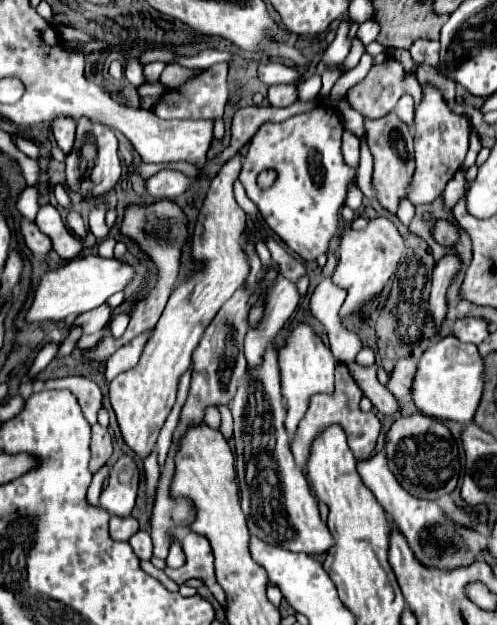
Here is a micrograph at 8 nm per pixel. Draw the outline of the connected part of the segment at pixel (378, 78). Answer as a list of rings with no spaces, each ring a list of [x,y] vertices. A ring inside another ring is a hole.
[[[388,56],[384,62],[374,64],[374,66],[370,68],[368,76],[366,76],[362,82],[354,84],[354,86],[348,90],[346,98],[348,98],[348,102],[352,104],[352,108],[358,110],[362,116],[380,118],[380,116],[386,116],[388,112],[392,112],[392,108],[396,106],[396,102],[400,100],[402,94],[410,94],[410,96],[414,98],[414,102],[418,104],[418,102],[420,102],[420,96],[422,96],[420,84],[418,84],[418,80],[416,80],[414,74],[406,74],[402,62],[398,62],[396,58]]]

